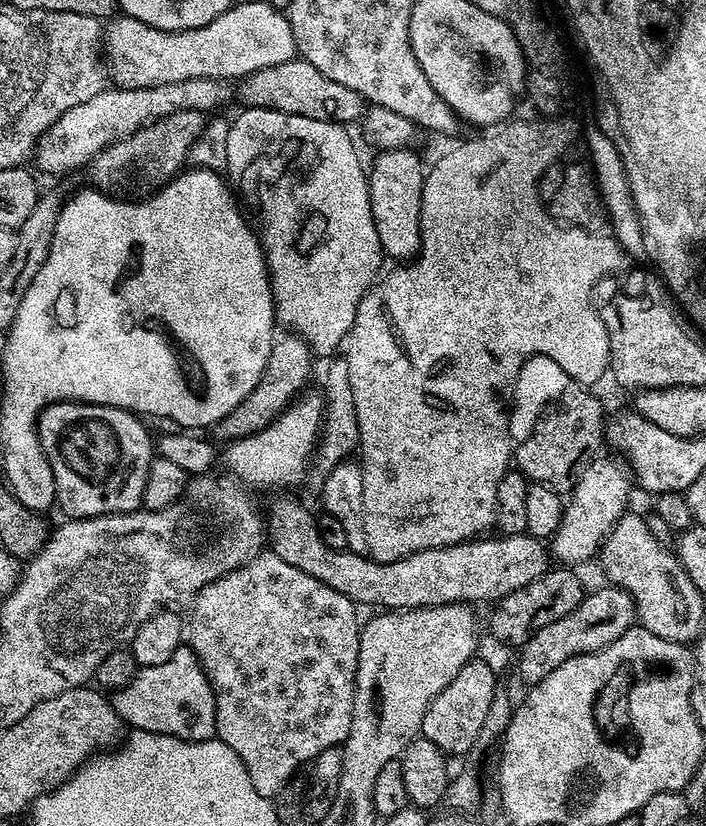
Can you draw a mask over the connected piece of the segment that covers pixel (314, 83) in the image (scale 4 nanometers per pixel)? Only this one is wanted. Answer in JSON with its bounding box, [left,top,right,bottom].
[238,58,366,125]

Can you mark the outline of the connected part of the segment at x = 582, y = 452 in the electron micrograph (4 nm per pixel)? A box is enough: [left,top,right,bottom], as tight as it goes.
[515,390,606,494]

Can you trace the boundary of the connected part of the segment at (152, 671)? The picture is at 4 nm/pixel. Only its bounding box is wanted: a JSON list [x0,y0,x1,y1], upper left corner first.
[110,646,216,742]

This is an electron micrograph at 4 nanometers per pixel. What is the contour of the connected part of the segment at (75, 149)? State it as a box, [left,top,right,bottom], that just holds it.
[34,78,234,176]

